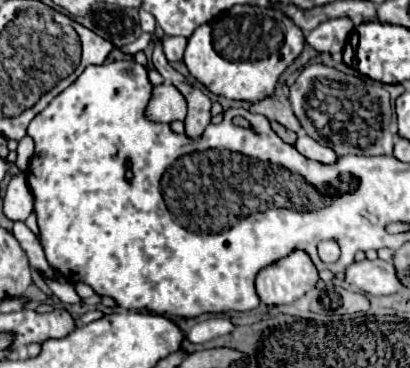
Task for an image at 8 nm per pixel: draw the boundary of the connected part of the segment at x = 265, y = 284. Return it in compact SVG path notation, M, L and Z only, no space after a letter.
M294 251L288 257L264 267L256 277L256 291L262 303L288 305L314 289L318 271L304 251Z

